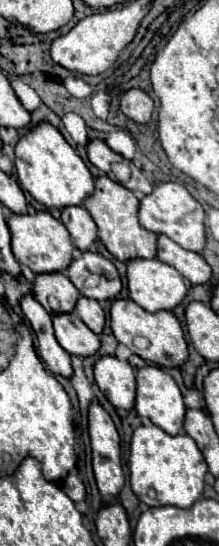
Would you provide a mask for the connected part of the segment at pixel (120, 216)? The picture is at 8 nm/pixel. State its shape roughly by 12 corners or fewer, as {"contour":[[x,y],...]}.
{"contour":[[107,175],[83,207],[115,259],[155,257],[139,199]]}

